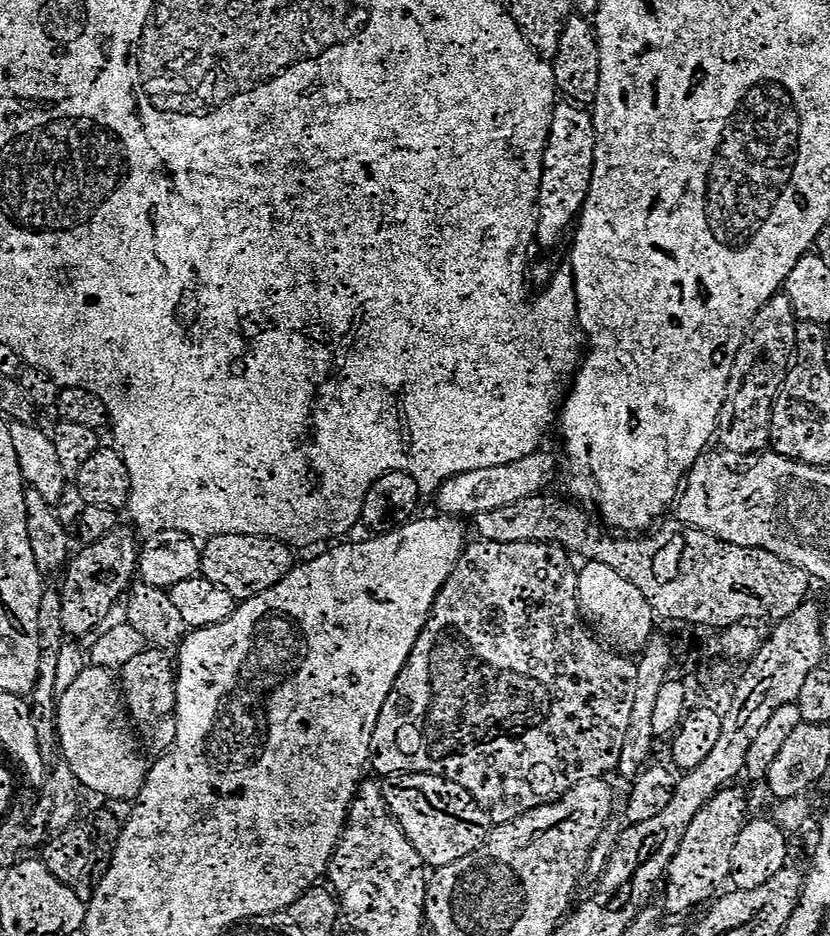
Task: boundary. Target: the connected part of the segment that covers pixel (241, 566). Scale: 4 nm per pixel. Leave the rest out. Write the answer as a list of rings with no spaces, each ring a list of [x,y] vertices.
[[[222,534],[211,537],[203,545],[203,550],[203,575],[210,582],[218,582],[218,586],[226,586],[226,590],[230,590],[240,602],[278,586],[278,582],[285,580],[294,567],[293,549],[273,536]]]

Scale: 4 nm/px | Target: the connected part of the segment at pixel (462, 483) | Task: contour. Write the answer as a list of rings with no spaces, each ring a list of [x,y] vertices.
[[[538,450],[518,462],[510,462],[510,466],[489,466],[486,470],[472,470],[470,474],[460,474],[446,481],[434,496],[440,503],[439,511],[453,518],[475,518],[486,511],[511,506],[522,498],[541,495],[551,489],[548,487],[556,480],[556,456],[544,451]]]

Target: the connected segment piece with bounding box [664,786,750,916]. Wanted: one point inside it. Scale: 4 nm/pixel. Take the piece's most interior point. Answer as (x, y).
(702, 867)

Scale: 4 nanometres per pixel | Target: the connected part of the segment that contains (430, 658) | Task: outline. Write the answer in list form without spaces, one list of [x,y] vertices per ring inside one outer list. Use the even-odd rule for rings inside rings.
[[[481,539],[478,544],[469,543],[465,547],[464,553],[460,555],[460,560],[454,566],[454,570],[450,574],[450,578],[442,586],[442,590],[438,594],[438,598],[432,607],[432,614],[426,622],[426,626],[422,630],[422,634],[418,638],[418,642],[414,646],[414,650],[410,654],[410,658],[406,662],[406,666],[402,670],[402,674],[398,674],[398,678],[392,687],[392,693],[386,698],[386,706],[382,706],[382,714],[378,718],[378,726],[374,730],[374,738],[372,739],[372,759],[370,761],[371,771],[376,771],[377,777],[395,776],[402,772],[421,772],[422,774],[434,774],[446,778],[455,784],[461,784],[462,787],[476,799],[480,805],[492,817],[493,825],[505,824],[514,818],[518,818],[522,814],[526,814],[535,808],[541,808],[547,804],[555,804],[557,800],[563,798],[571,788],[578,786],[587,780],[598,780],[607,777],[607,772],[615,773],[620,766],[622,758],[622,750],[626,746],[628,736],[632,732],[632,715],[634,714],[634,700],[638,695],[638,670],[636,669],[637,661],[635,659],[627,660],[619,651],[611,652],[604,644],[599,644],[592,637],[590,629],[584,625],[585,617],[582,615],[582,605],[580,602],[580,581],[578,579],[577,569],[572,569],[573,557],[570,555],[567,548],[562,548],[558,544],[549,543],[532,543],[526,542],[494,542]],[[436,740],[444,740],[444,760],[436,760],[436,756],[440,756],[440,752],[436,752],[436,748],[440,748],[440,744],[436,744]]]

